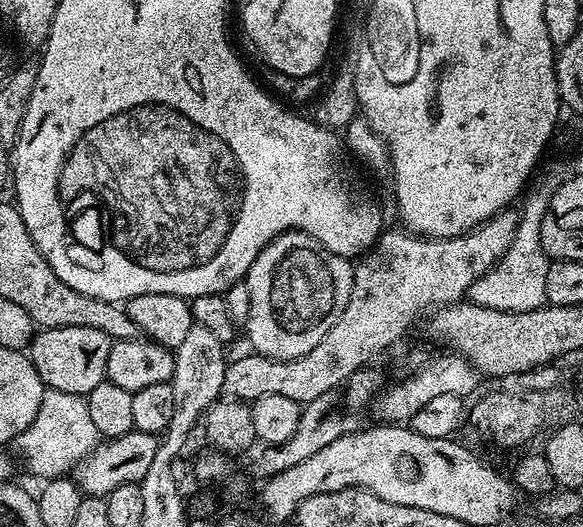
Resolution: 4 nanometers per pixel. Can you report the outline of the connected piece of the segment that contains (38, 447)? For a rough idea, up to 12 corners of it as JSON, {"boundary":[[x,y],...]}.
{"boundary":[[45,388],[16,446],[25,467],[61,478],[100,436],[85,396]]}

